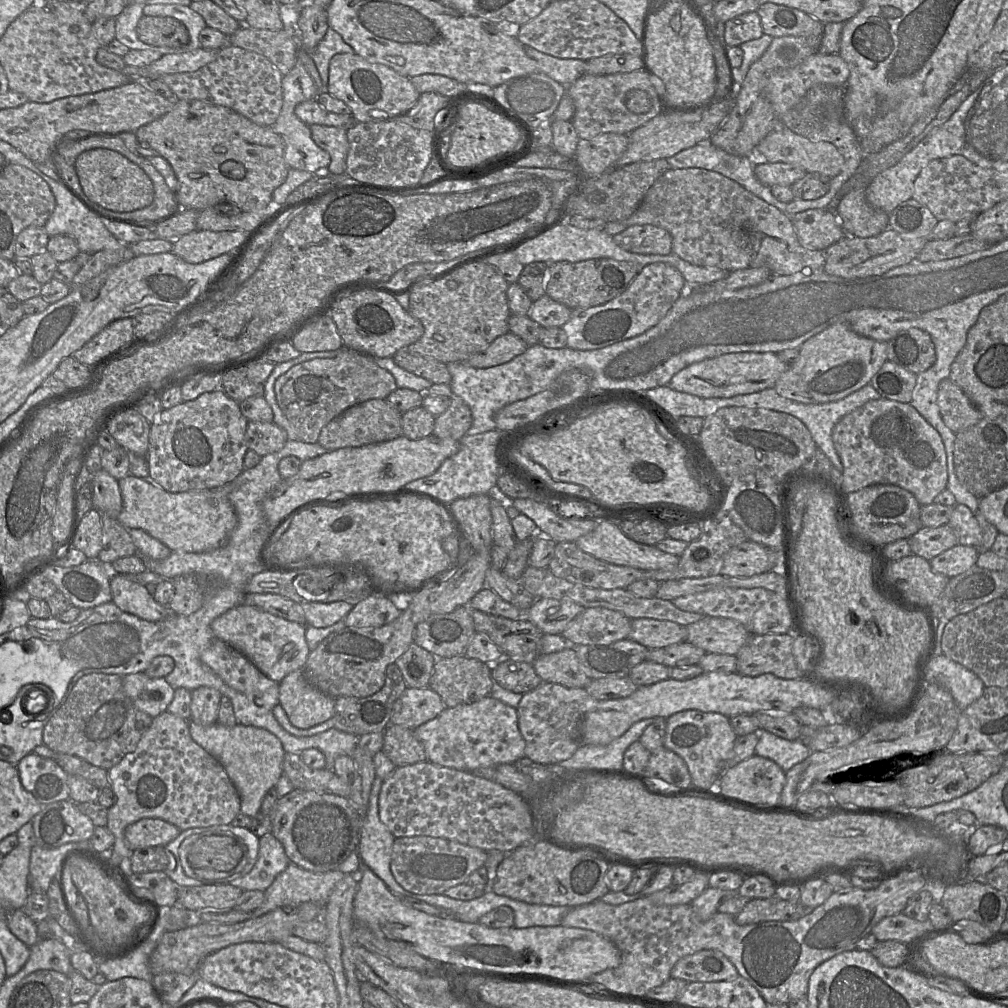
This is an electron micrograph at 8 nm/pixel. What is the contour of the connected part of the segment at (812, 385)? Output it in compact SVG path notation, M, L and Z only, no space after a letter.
M835 323L806 340L799 356L778 378L774 389L787 399L803 404L821 404L843 399L869 384L887 360L887 342L854 332L847 323Z

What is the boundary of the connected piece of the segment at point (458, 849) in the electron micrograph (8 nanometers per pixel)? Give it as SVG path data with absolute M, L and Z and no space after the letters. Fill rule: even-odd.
M414 836L396 838L390 863L391 872L404 889L421 895L444 894L456 885L466 883L468 877L484 866L488 852L446 838Z

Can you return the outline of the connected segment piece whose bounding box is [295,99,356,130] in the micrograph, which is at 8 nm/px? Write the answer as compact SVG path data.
M315 99L298 104L295 108L295 115L306 125L316 124L347 130L356 123L351 115L340 115L329 112Z

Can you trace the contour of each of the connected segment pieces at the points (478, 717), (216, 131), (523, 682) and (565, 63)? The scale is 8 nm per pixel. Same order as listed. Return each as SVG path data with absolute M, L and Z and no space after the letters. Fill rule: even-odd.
M491 695L473 703L446 708L435 719L413 731L423 744L429 762L460 771L503 763L514 764L525 757L526 742L518 727L517 708Z
M177 100L173 109L162 117L139 127L135 131L137 139L137 152L145 158L153 158L161 156L171 165L178 179L177 200L182 209L203 210L206 208L214 208L217 204L230 204L227 206L227 214L235 215L239 212L251 212L259 209L265 209L272 201L272 195L287 178L290 169L284 159L284 141L282 137L276 134L271 127L258 125L238 112L220 105L207 103L201 100Z
M506 657L492 665L492 678L504 689L520 694L534 690L543 683L533 664Z
M525 46L525 52L537 62L542 73L564 86L570 86L582 75L587 75L584 60L556 58L529 46Z

